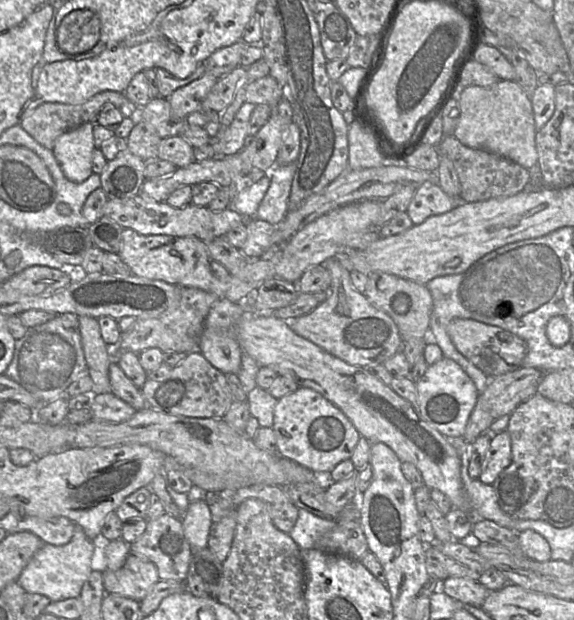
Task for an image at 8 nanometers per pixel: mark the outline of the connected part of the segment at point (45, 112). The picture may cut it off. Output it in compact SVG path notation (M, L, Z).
M106 90L97 93L80 104L65 104L59 102L43 103L32 109L19 122L19 125L31 135L37 143L47 149L52 149L55 140L64 133L73 130L87 122L93 121L103 106L115 106L124 110L124 97L121 92Z

